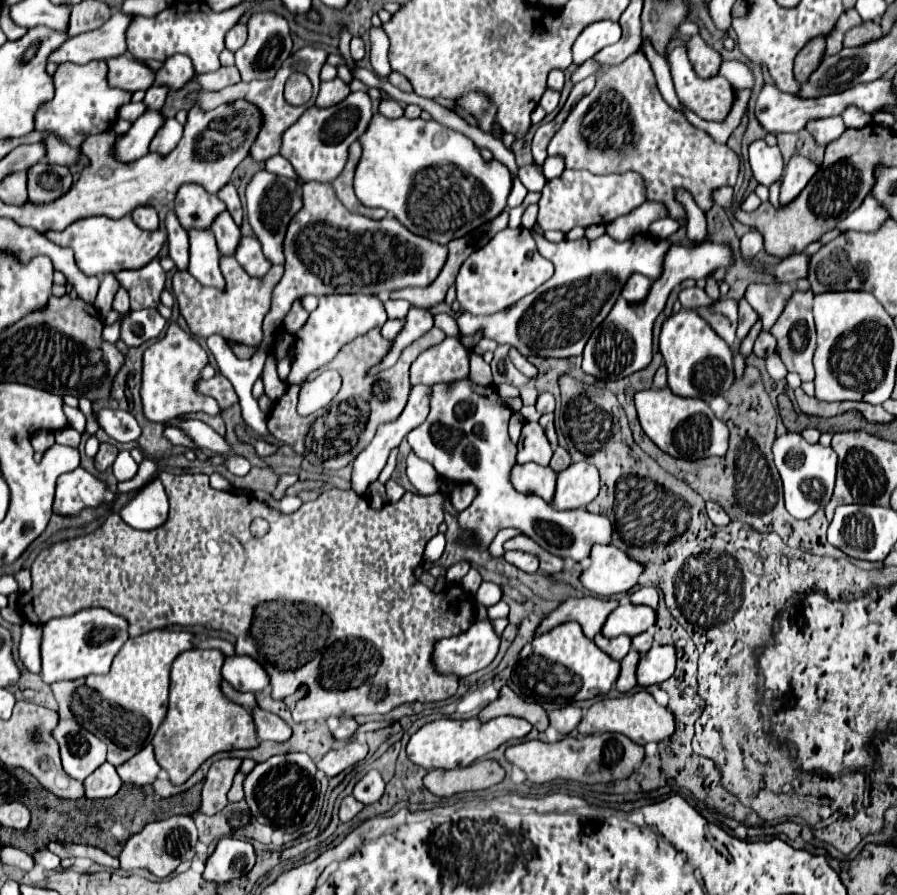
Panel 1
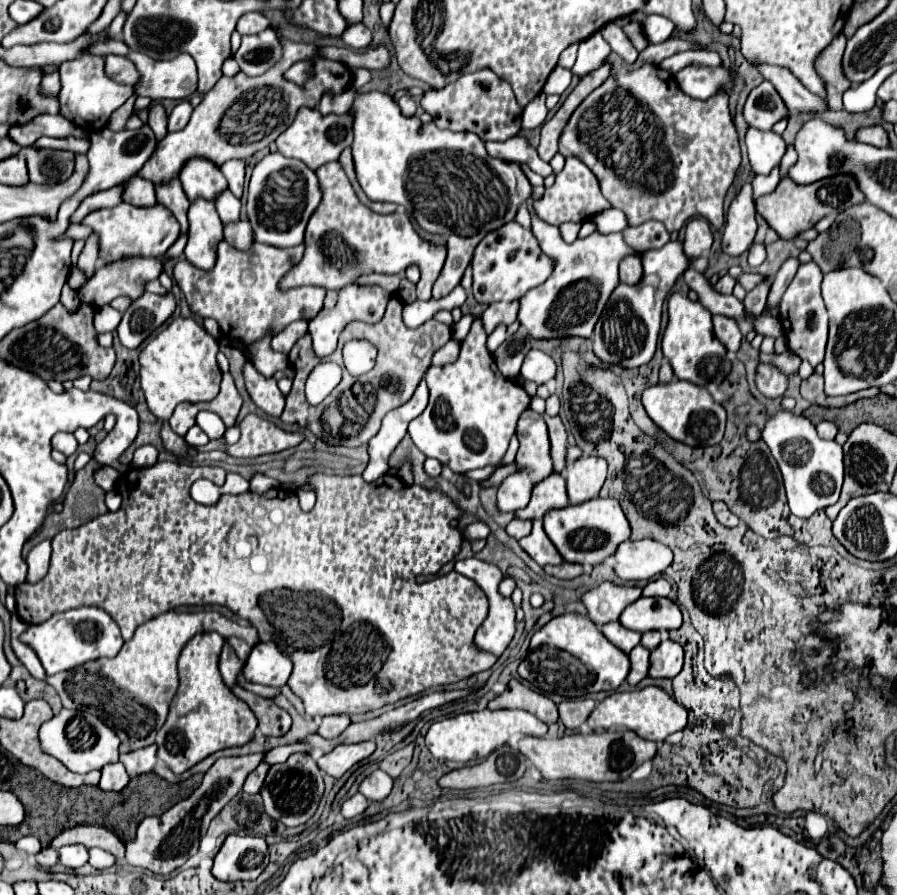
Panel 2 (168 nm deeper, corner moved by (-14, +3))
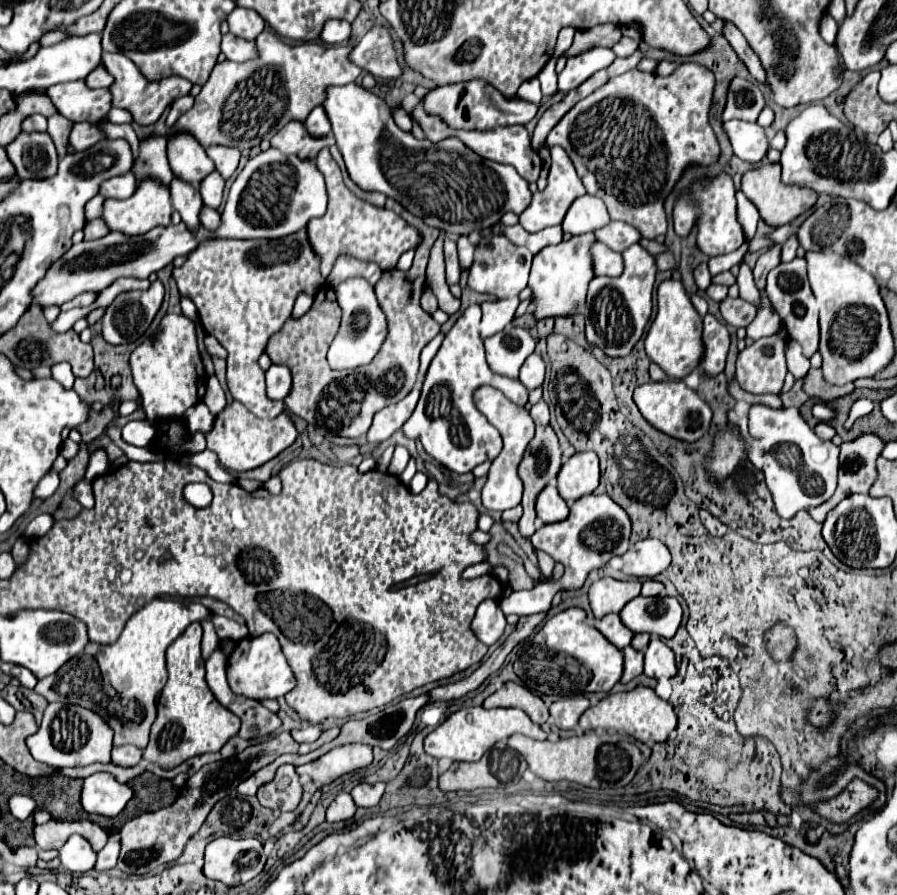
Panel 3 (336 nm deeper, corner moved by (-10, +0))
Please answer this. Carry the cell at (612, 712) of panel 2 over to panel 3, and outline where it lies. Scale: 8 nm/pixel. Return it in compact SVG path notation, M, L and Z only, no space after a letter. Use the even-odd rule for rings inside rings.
M642 685L628 693L612 693L608 697L604 697L594 707L590 707L590 711L586 711L586 715L582 715L582 719L580 719L582 731L616 729L616 731L624 731L626 735L632 735L634 739L648 743L648 745L666 741L668 735L676 729L676 725L678 725L678 717L674 713L674 707L668 701L660 699L654 693L654 689L642 687Z

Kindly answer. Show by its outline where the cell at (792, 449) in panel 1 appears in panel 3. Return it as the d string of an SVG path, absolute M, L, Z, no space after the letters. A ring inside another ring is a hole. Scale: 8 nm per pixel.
M752 405L750 435L764 445L766 485L770 487L776 511L782 519L792 519L798 511L814 509L834 495L838 479L838 447L832 441L822 441L796 407L772 409L766 405Z

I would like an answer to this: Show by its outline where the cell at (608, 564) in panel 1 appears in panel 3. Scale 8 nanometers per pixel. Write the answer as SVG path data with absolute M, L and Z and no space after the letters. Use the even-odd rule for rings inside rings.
M642 539L622 555L622 573L652 579L670 565L670 551L658 539Z

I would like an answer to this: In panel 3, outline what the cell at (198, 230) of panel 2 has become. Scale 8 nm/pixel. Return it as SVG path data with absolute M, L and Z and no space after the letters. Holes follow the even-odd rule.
M174 179L170 185L172 205L182 215L184 223L198 223L200 211L204 207L200 191L196 187L190 187L188 183L182 183L180 179Z

